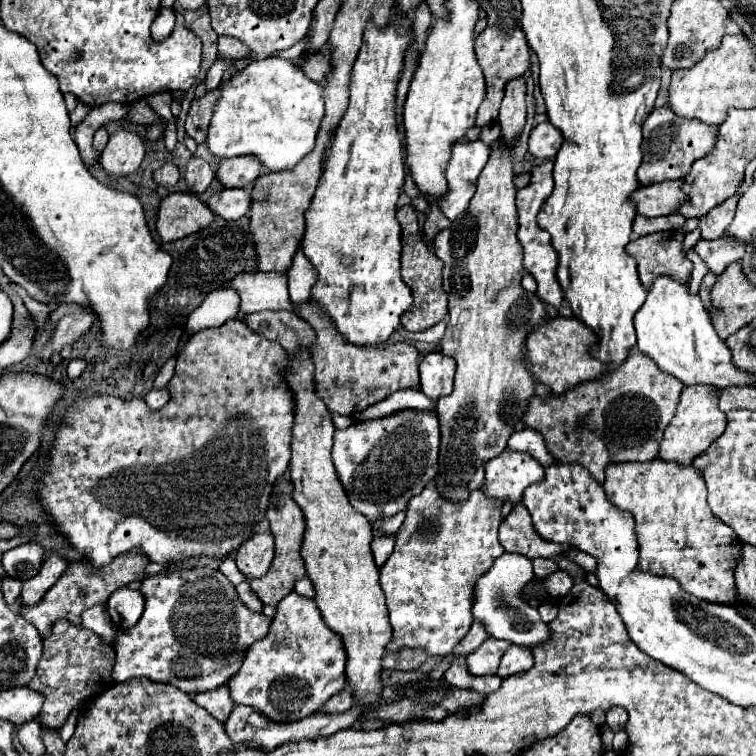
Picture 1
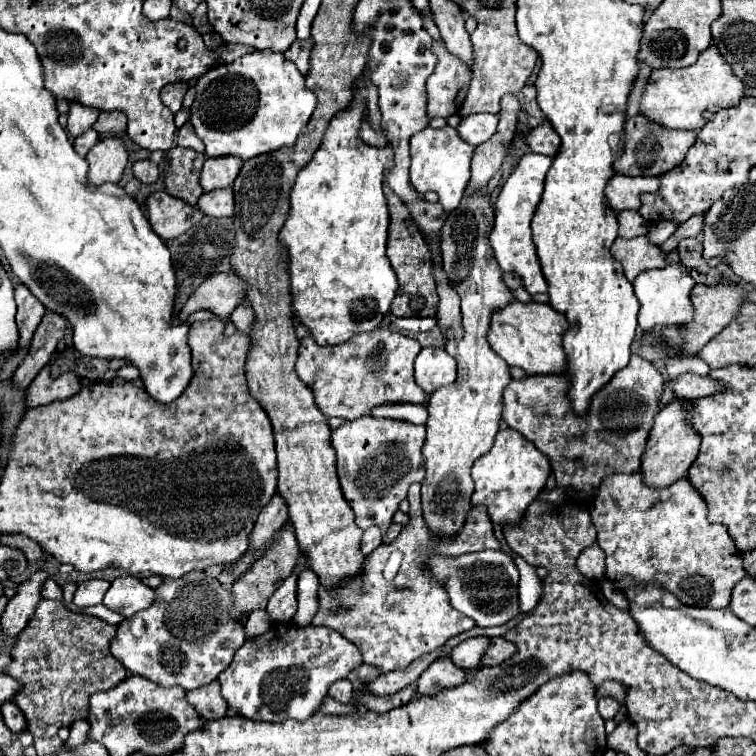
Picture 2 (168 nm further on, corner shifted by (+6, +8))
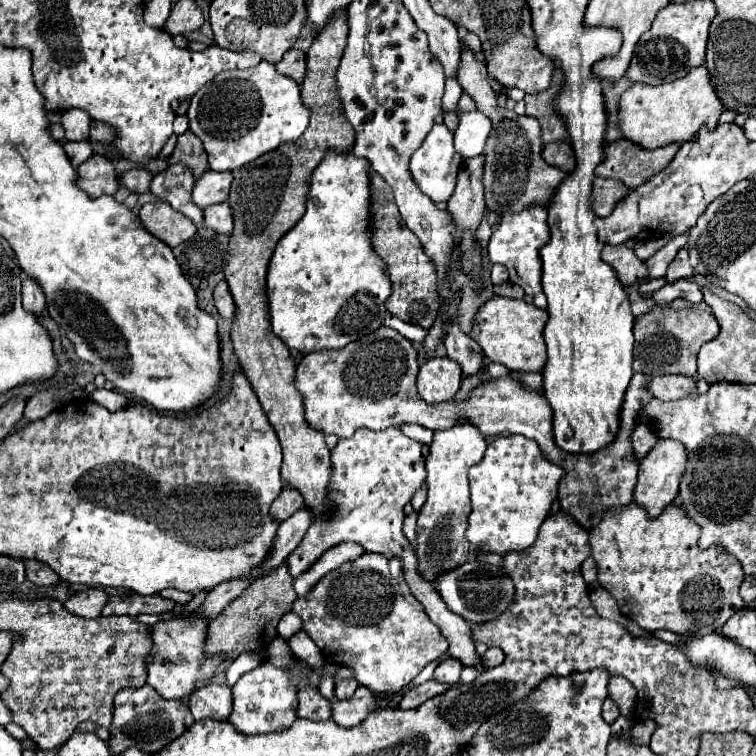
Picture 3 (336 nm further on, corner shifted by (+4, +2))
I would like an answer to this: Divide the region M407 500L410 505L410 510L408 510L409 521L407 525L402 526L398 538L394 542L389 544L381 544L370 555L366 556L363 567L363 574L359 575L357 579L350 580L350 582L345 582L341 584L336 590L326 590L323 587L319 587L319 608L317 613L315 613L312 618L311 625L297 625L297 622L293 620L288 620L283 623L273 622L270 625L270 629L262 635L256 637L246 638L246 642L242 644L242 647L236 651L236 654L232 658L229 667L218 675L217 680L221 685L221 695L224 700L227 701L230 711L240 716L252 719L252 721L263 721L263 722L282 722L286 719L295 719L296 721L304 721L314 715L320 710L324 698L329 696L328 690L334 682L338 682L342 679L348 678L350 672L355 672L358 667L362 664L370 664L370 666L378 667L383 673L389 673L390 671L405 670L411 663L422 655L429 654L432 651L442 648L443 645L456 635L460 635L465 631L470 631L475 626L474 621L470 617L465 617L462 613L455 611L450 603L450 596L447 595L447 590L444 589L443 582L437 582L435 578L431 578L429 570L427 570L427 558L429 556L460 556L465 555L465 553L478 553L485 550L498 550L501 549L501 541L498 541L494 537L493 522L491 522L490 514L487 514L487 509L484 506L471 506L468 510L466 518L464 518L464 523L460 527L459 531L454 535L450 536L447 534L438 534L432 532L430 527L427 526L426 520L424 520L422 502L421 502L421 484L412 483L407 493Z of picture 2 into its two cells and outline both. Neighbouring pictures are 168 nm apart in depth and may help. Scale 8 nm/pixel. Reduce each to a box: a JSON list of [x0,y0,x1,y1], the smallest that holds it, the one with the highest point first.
[[312,483,501,673],[217,620,362,721]]

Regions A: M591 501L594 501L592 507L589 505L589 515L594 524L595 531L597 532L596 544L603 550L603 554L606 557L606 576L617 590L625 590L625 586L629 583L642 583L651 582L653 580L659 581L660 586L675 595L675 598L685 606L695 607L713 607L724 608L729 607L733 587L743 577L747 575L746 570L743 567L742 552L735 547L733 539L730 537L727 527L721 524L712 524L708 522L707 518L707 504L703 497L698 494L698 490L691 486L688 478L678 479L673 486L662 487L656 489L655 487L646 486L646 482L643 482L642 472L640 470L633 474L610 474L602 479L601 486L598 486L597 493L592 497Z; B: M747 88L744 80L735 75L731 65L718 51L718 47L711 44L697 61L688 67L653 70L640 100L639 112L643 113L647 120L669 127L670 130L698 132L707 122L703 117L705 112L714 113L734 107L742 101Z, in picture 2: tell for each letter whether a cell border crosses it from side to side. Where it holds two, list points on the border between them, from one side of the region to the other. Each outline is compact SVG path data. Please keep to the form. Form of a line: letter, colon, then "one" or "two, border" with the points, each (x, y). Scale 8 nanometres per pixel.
A: one
B: one

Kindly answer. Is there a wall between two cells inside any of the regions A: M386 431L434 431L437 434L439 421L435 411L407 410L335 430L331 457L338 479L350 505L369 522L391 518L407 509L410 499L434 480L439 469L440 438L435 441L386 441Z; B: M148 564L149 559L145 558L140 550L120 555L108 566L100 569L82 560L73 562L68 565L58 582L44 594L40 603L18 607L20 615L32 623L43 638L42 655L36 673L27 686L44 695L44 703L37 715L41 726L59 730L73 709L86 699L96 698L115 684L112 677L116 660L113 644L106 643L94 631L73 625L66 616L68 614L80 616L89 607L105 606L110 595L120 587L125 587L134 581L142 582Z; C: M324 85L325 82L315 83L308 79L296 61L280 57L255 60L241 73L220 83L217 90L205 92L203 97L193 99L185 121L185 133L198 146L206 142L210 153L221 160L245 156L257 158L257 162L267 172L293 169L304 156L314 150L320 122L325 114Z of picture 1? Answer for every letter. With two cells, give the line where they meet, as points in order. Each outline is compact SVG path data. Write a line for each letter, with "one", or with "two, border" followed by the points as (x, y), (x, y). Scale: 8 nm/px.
A: one
B: two, border (65, 618), (58, 618), (44, 638)
C: two, border (217, 90), (216, 99), (211, 109), (211, 116), (208, 120), (205, 141)

